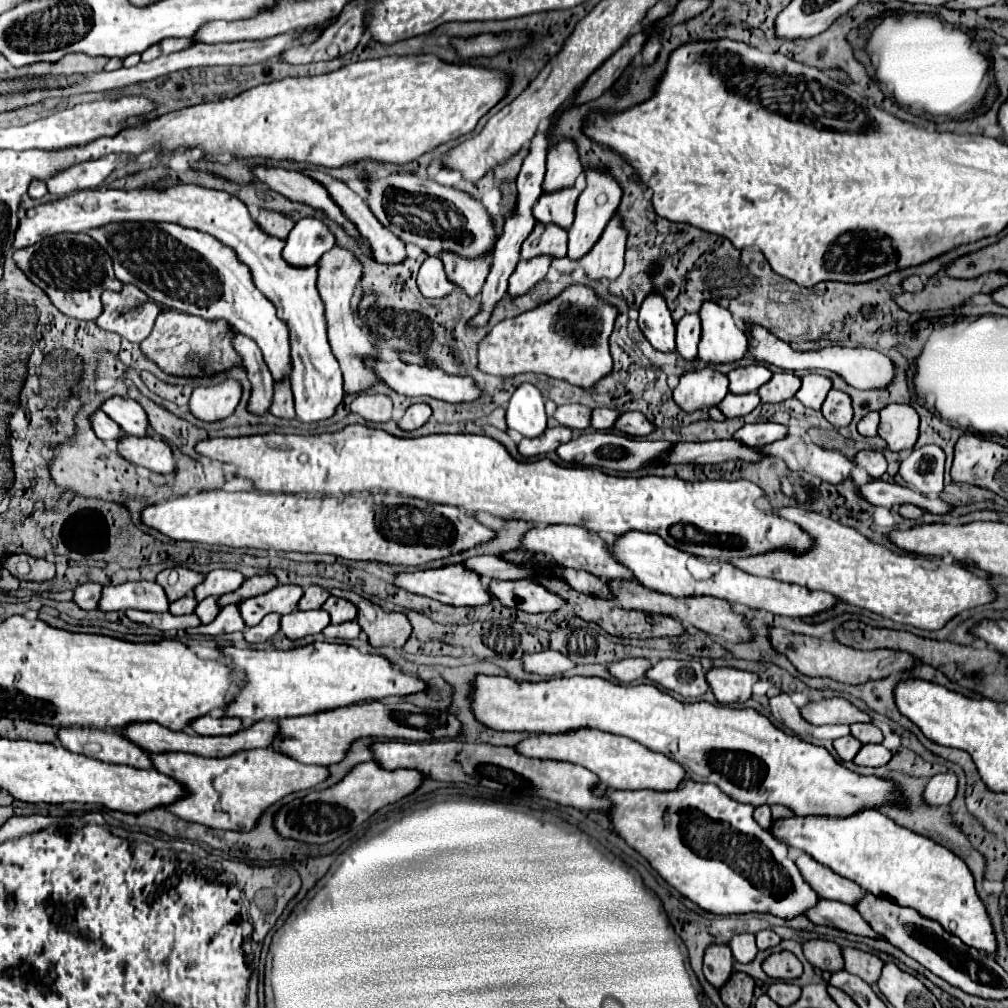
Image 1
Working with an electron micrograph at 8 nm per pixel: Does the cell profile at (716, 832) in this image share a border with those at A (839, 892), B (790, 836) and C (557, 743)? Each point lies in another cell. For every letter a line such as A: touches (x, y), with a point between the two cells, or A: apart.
A: touches (806, 880)
B: touches (779, 838)
C: touches (646, 788)

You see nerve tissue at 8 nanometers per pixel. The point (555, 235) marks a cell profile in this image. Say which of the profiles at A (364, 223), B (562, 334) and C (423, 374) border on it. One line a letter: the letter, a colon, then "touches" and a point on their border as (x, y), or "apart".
A: apart
B: apart
C: apart

